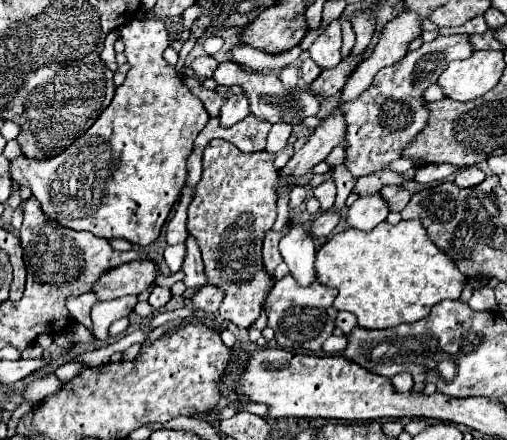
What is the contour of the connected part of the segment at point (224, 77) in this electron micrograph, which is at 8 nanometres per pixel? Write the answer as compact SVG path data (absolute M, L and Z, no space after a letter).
M223 62L217 66L217 70L213 72L213 80L217 80L217 84L221 86L233 86L233 84L239 84L245 92L245 96L251 100L251 112L257 116L257 118L263 118L271 124L275 122L289 122L289 124L299 124L303 116L315 116L317 114L317 100L315 96L309 96L307 90L291 90L287 92L283 86L281 86L281 80L275 76L275 74L263 74L263 72L247 72L243 66L235 64L235 62Z

